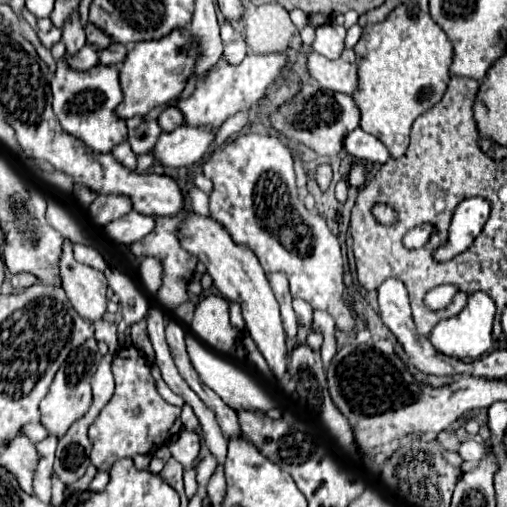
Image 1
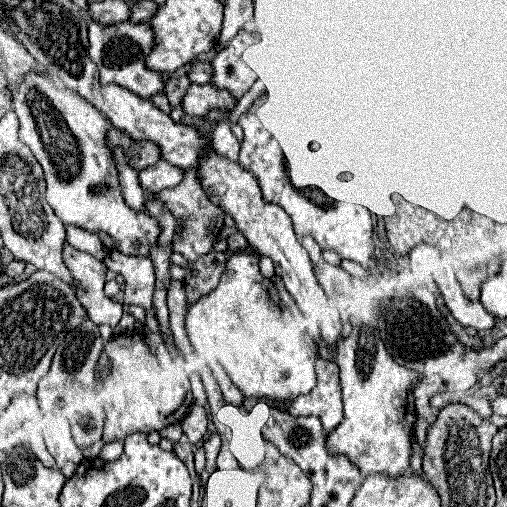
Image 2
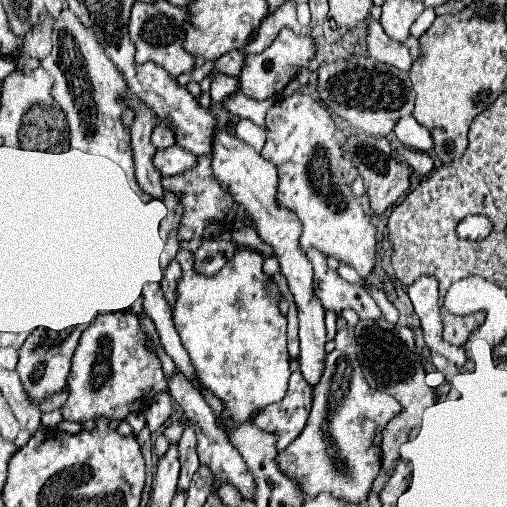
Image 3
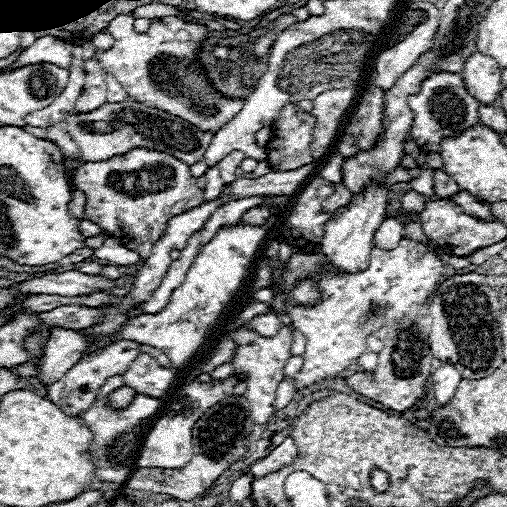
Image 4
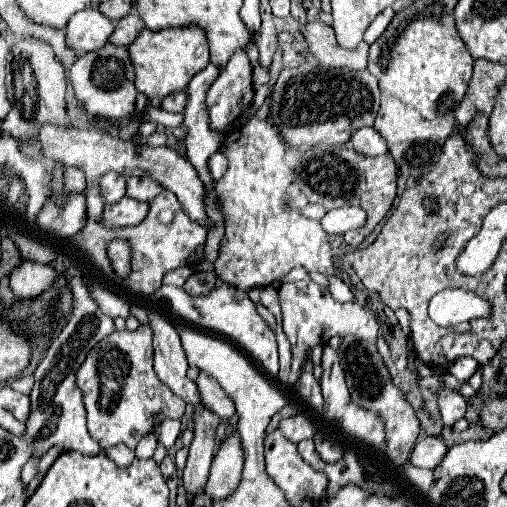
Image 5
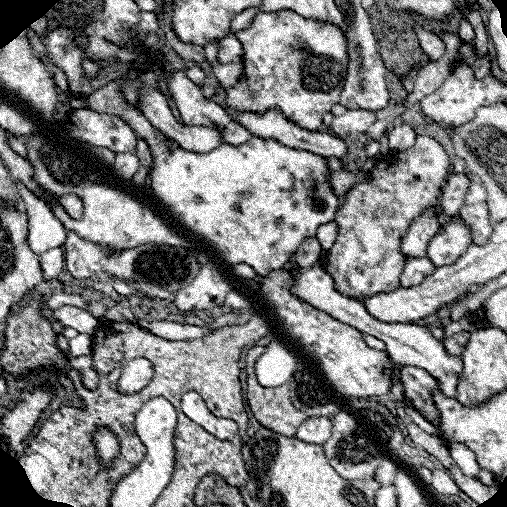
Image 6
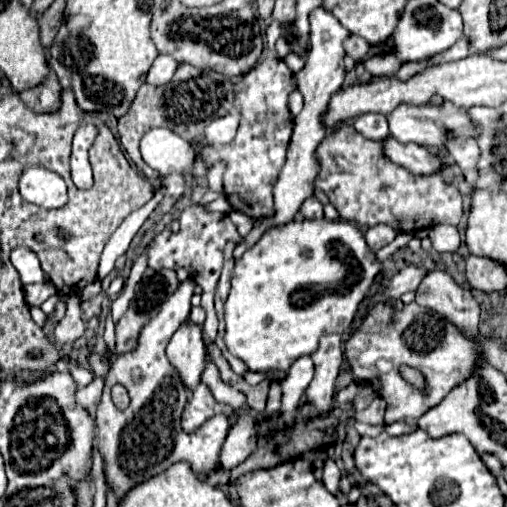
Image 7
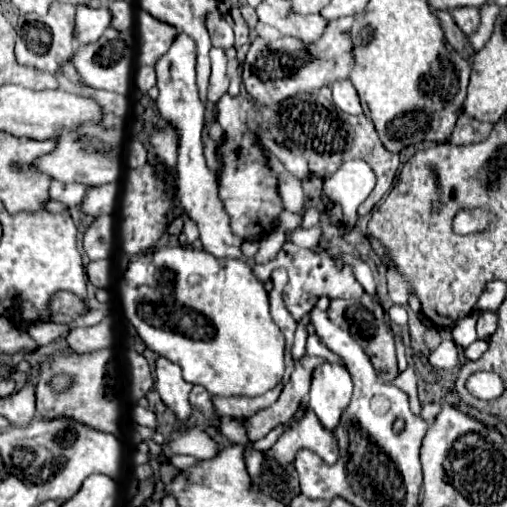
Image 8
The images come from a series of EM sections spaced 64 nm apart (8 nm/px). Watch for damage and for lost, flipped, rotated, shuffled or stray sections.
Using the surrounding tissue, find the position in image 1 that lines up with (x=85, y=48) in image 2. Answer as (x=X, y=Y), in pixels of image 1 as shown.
(x=46, y=100)

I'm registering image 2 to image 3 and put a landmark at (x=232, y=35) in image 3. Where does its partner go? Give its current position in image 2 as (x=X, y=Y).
(x=189, y=45)

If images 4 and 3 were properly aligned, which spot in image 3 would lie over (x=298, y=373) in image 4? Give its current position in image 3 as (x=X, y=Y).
(x=351, y=262)

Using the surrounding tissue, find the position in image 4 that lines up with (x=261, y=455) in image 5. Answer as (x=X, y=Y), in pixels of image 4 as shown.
(x=107, y=341)

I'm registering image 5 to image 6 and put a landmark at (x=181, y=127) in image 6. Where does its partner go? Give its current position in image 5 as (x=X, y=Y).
(x=224, y=425)

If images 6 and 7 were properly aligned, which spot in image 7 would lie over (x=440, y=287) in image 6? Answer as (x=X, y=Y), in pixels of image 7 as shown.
(x=376, y=98)

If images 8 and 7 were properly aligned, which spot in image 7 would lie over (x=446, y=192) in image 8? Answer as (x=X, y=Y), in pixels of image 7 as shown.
(x=72, y=162)

